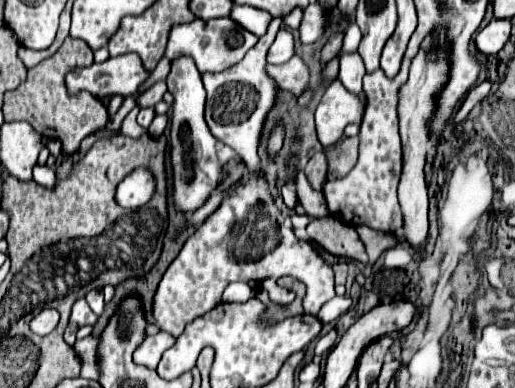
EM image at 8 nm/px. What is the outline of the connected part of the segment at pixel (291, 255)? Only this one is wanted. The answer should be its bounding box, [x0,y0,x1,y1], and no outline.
[153,165,335,337]

